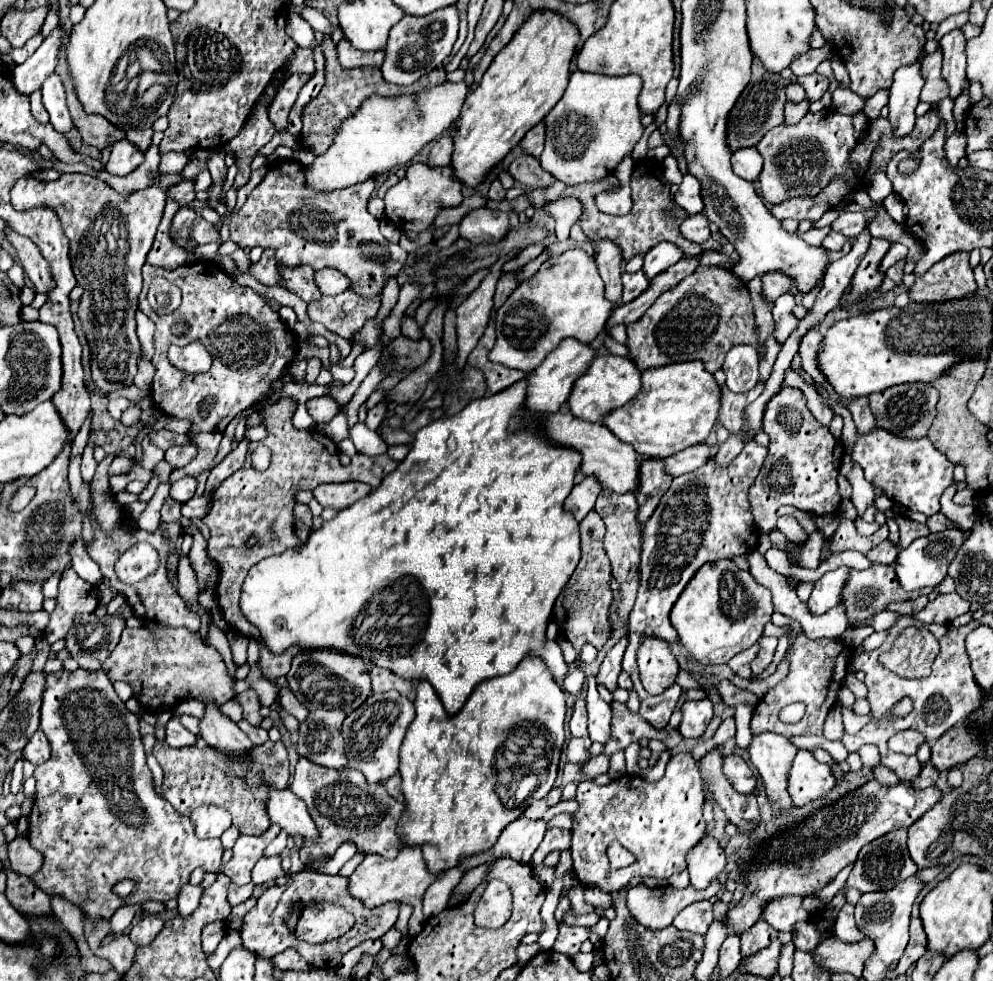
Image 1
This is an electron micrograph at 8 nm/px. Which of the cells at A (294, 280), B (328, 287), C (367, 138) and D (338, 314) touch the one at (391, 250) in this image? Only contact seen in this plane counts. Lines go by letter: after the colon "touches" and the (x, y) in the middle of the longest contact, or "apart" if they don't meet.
A: touches (298, 266)
B: touches (339, 270)
C: touches (336, 188)
D: touches (363, 293)

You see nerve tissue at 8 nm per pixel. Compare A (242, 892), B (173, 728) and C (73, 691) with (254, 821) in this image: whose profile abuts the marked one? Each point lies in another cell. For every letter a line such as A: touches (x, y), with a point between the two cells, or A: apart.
A: apart
B: touches (179, 747)
C: touches (172, 806)

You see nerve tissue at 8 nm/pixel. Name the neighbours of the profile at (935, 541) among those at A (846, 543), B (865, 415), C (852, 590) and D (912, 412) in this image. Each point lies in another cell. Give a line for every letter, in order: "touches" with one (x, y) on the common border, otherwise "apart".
A: apart
B: apart
C: touches (903, 587)
D: apart

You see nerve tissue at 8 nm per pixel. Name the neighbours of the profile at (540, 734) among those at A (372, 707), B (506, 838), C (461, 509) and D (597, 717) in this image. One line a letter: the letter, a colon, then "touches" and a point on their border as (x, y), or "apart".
A: touches (404, 736)
B: touches (503, 829)
C: touches (485, 679)
D: apart

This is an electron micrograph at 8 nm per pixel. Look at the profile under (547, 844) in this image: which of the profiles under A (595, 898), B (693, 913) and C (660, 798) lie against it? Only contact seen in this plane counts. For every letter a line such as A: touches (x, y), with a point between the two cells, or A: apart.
A: apart
B: apart
C: touches (570, 840)

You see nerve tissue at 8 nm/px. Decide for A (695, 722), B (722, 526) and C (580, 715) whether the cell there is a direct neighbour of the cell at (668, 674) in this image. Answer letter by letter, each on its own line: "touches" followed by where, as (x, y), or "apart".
A: apart
B: touches (638, 667)
C: apart

